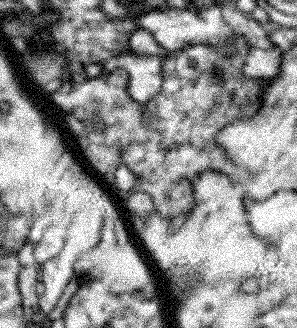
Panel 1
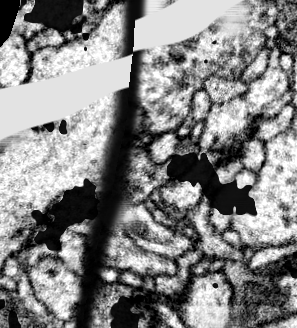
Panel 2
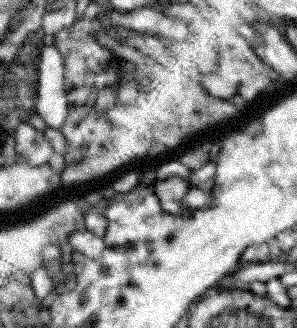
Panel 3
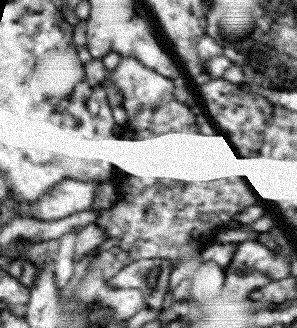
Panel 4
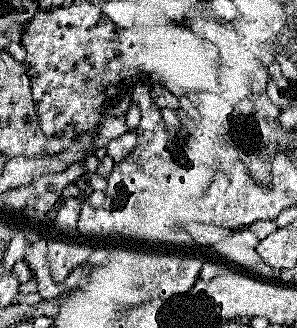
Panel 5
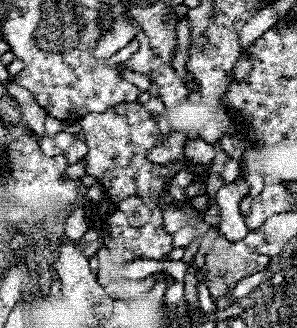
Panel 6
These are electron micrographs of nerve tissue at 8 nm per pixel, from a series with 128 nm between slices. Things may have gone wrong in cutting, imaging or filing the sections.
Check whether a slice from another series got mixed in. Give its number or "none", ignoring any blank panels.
none

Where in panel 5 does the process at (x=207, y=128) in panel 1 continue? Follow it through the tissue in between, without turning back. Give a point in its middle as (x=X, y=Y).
(x=143, y=217)

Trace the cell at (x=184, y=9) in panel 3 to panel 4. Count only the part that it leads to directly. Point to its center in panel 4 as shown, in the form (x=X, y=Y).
(x=283, y=150)

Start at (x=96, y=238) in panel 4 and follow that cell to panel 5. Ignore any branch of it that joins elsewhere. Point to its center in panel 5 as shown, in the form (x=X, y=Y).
(x=261, y=230)

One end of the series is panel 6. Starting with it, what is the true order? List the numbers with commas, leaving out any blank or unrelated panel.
6, 5, 4, 3, 2, 1

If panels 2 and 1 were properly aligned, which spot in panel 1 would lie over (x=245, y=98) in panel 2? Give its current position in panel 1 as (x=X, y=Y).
(x=78, y=253)

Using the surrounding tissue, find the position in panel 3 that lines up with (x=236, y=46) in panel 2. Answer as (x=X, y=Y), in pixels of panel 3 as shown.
(x=71, y=285)

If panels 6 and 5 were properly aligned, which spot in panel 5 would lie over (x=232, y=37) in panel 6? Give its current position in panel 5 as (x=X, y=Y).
(x=25, y=95)

